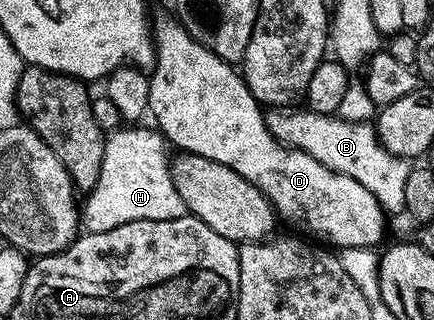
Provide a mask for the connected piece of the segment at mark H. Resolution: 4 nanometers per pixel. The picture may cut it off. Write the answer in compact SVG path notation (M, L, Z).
M139 124L134 128L113 129L106 135L101 176L94 190L86 195L87 206L85 202L81 210L81 226L86 233L109 232L109 228L117 228L133 220L173 220L182 218L188 213L181 196L177 196L177 188L171 179L170 169L166 165L151 166L151 146L164 145L165 139L158 129L150 129L146 130L143 124Z

